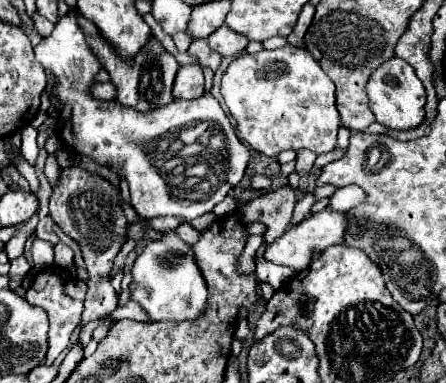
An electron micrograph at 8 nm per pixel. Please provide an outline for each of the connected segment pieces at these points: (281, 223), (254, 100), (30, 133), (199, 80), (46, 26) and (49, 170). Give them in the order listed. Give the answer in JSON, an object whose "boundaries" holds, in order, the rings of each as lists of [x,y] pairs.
{"boundaries":[[[[280,187],[274,193],[258,195],[252,203],[238,207],[238,215],[244,223],[260,221],[266,225],[266,242],[278,239],[290,225],[292,209],[296,205],[296,197],[288,187]]],[[[284,45],[274,51],[262,49],[256,55],[240,55],[236,57],[222,77],[222,97],[230,115],[236,121],[236,129],[240,137],[258,153],[276,157],[284,149],[310,149],[316,155],[330,153],[336,147],[336,133],[340,127],[340,117],[336,111],[334,83],[326,77],[322,67],[312,59],[306,49]]],[[[27,125],[21,131],[21,153],[25,159],[33,166],[35,165],[35,161],[39,154],[37,136],[38,131],[31,125]]],[[[186,65],[178,69],[174,81],[174,97],[176,99],[196,99],[204,93],[204,75],[200,65]]],[[[38,11],[34,13],[34,17],[32,17],[32,19],[34,19],[34,23],[36,23],[36,29],[38,29],[38,33],[40,33],[42,37],[50,35],[50,31],[54,29],[54,25],[52,25],[48,19],[44,19],[44,17],[42,17]]],[[[49,154],[46,159],[44,174],[52,187],[58,182],[60,171],[61,167],[56,163],[56,158],[53,154]]]]}

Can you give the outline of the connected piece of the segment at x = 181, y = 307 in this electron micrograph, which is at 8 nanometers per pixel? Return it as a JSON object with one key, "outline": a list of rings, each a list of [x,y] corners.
{"outline":[[[168,231],[160,241],[148,243],[144,253],[136,259],[130,299],[138,301],[152,321],[188,321],[196,319],[204,311],[208,289],[190,251],[190,245],[180,241],[174,231]]]}

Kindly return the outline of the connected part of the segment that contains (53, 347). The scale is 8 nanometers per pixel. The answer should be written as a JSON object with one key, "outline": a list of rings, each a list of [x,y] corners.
{"outline":[[[46,269],[36,275],[26,299],[48,313],[50,351],[44,365],[52,365],[52,361],[70,345],[70,335],[80,325],[84,303],[64,295],[64,281],[54,269]]]}

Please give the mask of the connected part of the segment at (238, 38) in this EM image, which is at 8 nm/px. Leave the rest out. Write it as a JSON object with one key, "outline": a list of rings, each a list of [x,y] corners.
{"outline":[[[222,25],[218,31],[214,31],[214,35],[208,37],[208,43],[210,43],[212,51],[220,53],[222,57],[230,57],[230,55],[242,53],[248,45],[248,39],[236,31],[232,31],[228,25]]]}

